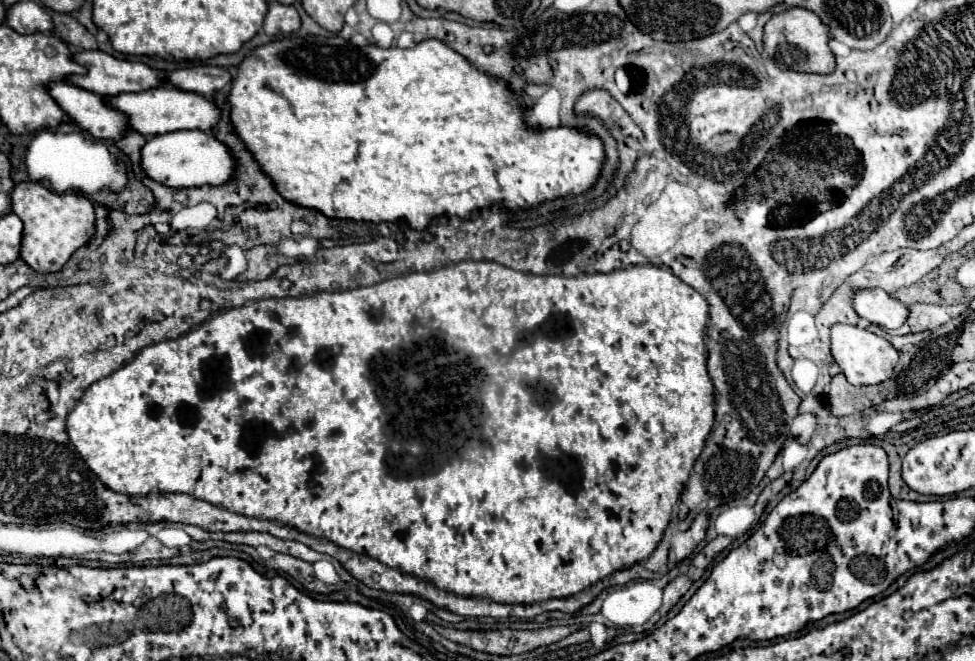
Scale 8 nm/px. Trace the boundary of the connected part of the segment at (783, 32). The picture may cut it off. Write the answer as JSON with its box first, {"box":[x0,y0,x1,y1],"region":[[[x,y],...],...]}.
{"box":[763,7,835,73],"region":[[[791,7],[775,13],[763,27],[763,47],[779,69],[805,71],[805,73],[831,73],[835,59],[829,49],[829,29],[821,19],[803,7]]]}

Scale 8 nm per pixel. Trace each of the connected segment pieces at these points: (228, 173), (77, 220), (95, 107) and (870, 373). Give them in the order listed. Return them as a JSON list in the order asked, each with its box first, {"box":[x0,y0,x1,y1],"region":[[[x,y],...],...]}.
[{"box":[141,131,233,189],"region":[[[175,131],[165,135],[155,135],[141,147],[141,169],[153,181],[161,185],[183,189],[201,185],[223,185],[233,177],[233,157],[227,147],[221,145],[211,133],[203,131]]]},{"box":[11,183,95,273],"region":[[[17,183],[11,193],[13,213],[23,221],[21,259],[37,273],[59,271],[95,233],[93,203],[81,193],[55,193],[41,183]]]},{"box":[47,81,127,139],"region":[[[57,81],[47,85],[53,101],[63,109],[69,121],[97,139],[121,139],[127,131],[127,117],[109,109],[103,99],[73,83]]]},{"box":[831,323,899,385],"region":[[[841,323],[831,329],[831,353],[851,385],[883,383],[885,379],[893,375],[893,367],[897,365],[897,359],[899,359],[897,349],[887,339],[867,329],[859,329],[853,325],[841,325]]]}]

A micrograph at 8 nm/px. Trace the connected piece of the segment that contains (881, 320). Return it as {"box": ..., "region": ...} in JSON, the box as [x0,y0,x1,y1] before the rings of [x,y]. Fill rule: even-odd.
{"box":[853,289,909,329],"region":[[[883,289],[859,291],[853,299],[853,307],[859,317],[885,329],[899,329],[909,317],[909,307],[889,297]]]}

